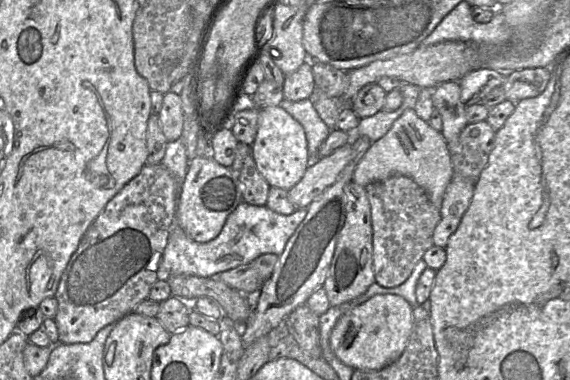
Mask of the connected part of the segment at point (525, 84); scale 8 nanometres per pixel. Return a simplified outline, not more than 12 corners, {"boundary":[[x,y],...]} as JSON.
{"boundary":[[547,67],[507,73],[501,87],[516,103],[542,93]]}

